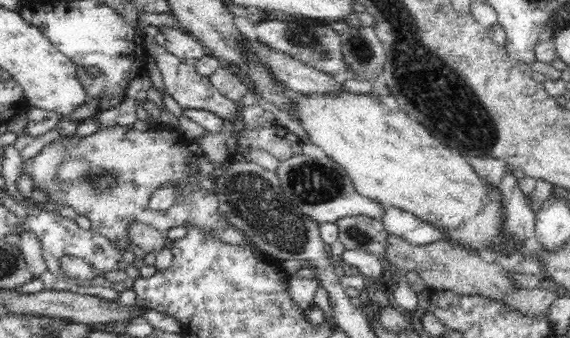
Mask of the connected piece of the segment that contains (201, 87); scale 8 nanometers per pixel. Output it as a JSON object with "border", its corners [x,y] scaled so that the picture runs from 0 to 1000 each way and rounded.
{"border":[[[256,74],[258,104],[249,115],[249,130],[258,154],[270,169],[277,201],[284,213],[288,231],[288,251],[291,251],[291,275],[309,299],[319,322],[337,320],[372,331],[393,361],[405,361],[418,355],[418,334],[421,331],[421,308],[407,296],[396,293],[393,281],[381,272],[372,254],[370,240],[363,225],[351,222],[342,195],[333,195],[304,160],[298,160],[289,142],[281,139],[270,115],[277,101],[279,86],[268,74]]]}

